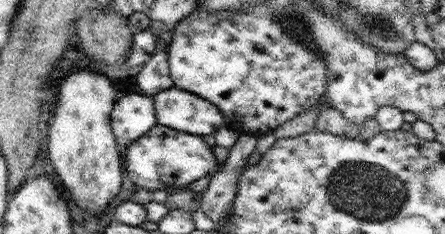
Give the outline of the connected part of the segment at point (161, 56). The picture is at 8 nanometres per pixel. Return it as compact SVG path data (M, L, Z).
M159 37L153 57L143 66L135 77L141 93L153 97L162 90L169 90L174 86L168 65L168 45Z

